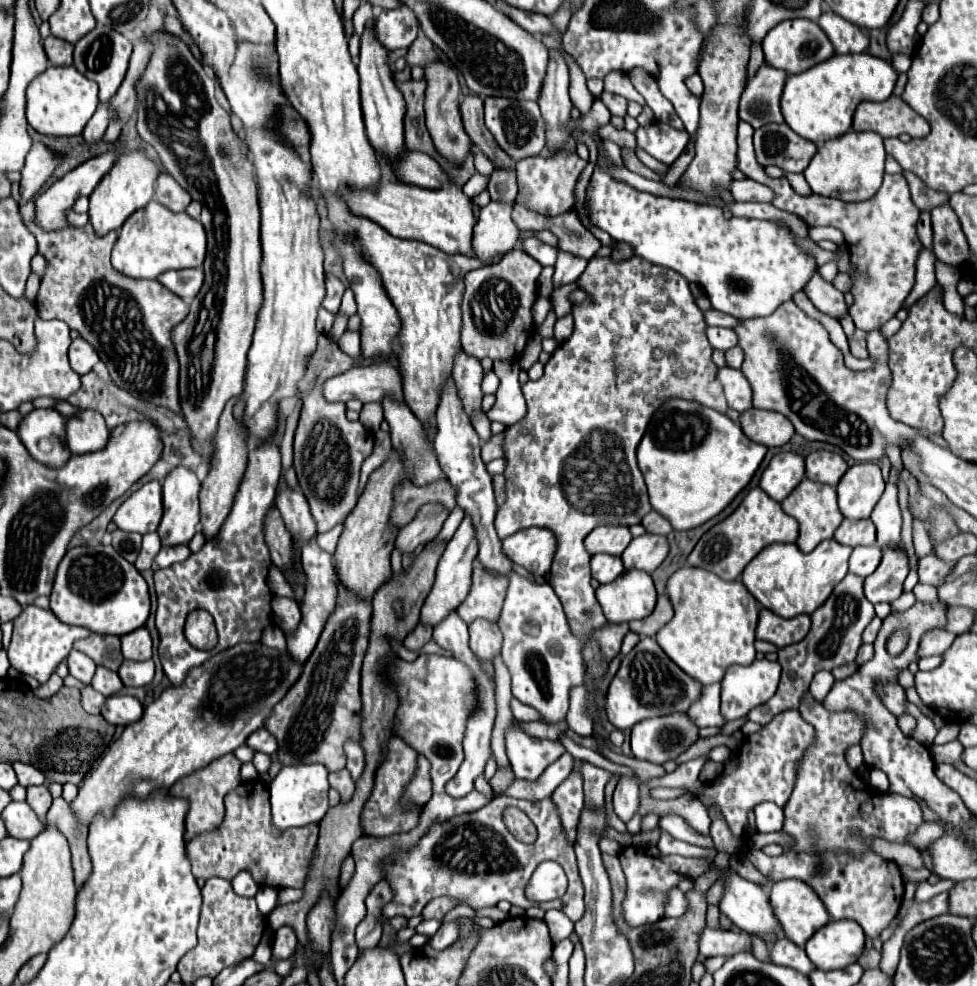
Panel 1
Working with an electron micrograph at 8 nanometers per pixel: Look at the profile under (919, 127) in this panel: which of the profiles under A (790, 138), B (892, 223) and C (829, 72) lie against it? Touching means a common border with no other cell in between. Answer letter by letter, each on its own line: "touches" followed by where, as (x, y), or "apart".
A: apart
B: apart
C: touches (866, 100)

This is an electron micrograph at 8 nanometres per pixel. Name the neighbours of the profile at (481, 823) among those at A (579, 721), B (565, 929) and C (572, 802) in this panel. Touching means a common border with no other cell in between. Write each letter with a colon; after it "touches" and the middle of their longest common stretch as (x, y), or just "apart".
A: apart
B: touches (563, 912)
C: touches (559, 822)

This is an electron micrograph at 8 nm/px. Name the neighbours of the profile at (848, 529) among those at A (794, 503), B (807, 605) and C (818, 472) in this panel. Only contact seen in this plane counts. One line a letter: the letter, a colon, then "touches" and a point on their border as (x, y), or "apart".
A: touches (837, 528)
B: touches (841, 543)
C: apart

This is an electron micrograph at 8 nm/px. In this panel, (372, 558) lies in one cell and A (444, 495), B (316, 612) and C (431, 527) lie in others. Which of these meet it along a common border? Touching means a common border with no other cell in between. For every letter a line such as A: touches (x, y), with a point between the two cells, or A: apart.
A: touches (392, 505)
B: touches (334, 569)
C: touches (394, 538)

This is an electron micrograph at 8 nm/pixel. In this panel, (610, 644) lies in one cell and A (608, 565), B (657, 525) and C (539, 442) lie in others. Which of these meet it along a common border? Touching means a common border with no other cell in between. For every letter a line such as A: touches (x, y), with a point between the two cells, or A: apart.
A: apart
B: apart
C: touches (599, 643)

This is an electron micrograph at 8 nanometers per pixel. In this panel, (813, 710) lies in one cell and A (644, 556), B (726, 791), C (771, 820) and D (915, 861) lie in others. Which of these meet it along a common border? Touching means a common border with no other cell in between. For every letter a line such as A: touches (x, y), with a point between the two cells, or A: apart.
A: apart
B: touches (803, 752)
C: touches (783, 816)
D: touches (890, 842)

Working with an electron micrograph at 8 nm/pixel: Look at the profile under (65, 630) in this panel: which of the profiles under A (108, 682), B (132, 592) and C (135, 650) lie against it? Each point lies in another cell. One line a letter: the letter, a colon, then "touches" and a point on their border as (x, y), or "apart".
A: apart
B: touches (66, 622)
C: apart

